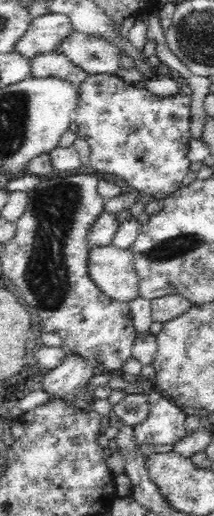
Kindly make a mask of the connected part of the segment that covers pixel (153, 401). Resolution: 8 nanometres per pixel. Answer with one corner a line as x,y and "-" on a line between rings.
147,385
145,395
149,399
149,416
134,426
138,444
171,444
179,442
186,435
188,410
175,404
156,387

